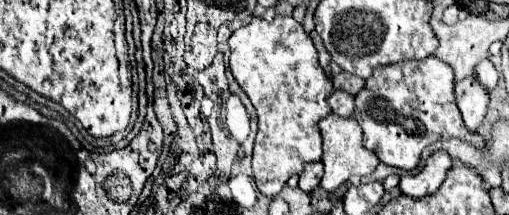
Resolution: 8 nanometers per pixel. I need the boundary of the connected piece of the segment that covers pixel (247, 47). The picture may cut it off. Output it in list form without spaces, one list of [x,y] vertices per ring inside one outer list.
[[[254,16],[248,26],[230,36],[230,52],[230,72],[258,114],[254,182],[264,196],[274,198],[292,174],[302,174],[304,164],[322,158],[318,122],[332,112],[326,102],[334,92],[332,80],[318,64],[312,38],[292,16],[274,16],[270,22]]]

